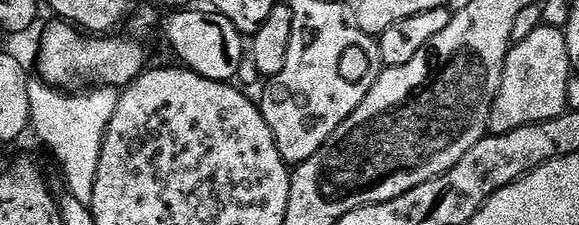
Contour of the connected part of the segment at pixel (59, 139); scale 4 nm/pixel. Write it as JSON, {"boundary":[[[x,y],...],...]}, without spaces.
{"boundary":[[[43,80],[29,85],[31,129],[52,149],[54,157],[64,169],[68,181],[67,193],[72,194],[83,206],[91,207],[94,196],[94,180],[98,176],[98,160],[104,143],[104,133],[108,131],[110,116],[120,99],[112,88],[92,88],[87,92],[65,92],[49,86]]]}

